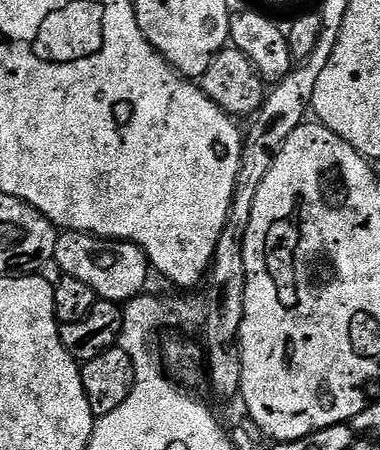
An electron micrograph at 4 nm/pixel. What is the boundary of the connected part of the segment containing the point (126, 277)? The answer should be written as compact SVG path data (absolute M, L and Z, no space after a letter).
M63 232L56 243L53 260L60 263L65 275L80 279L80 282L86 283L96 297L104 301L119 303L130 301L145 290L142 288L145 287L146 280L152 277L152 270L149 261L146 259L146 253L139 245L134 245L131 241L111 241L105 237L93 237L91 233Z

